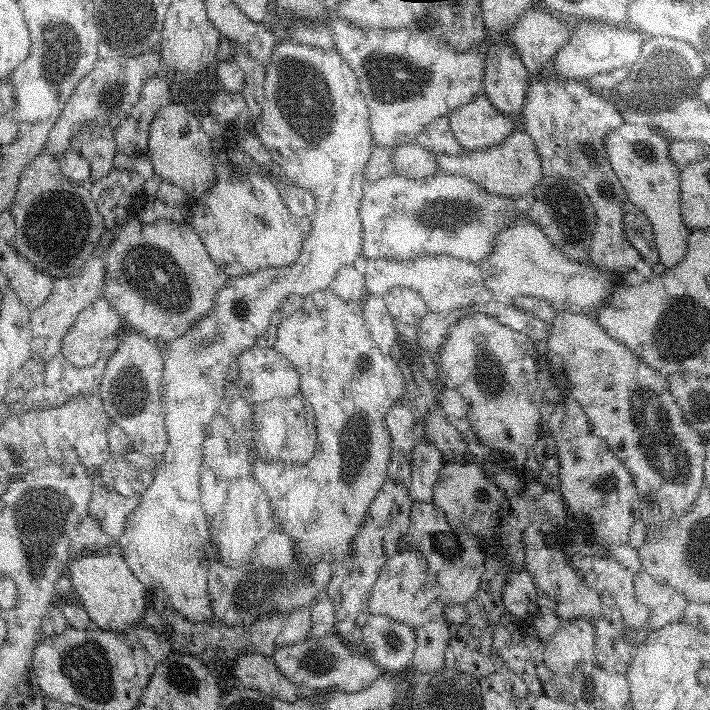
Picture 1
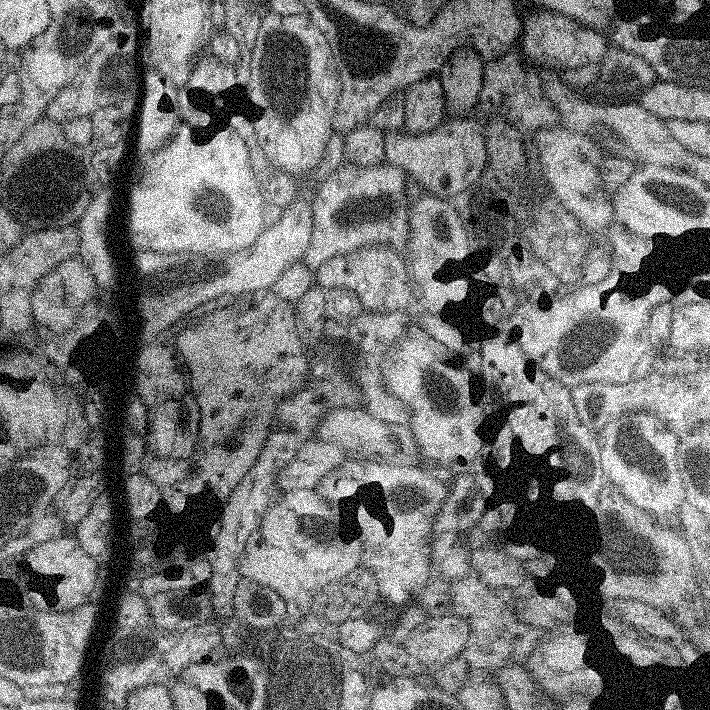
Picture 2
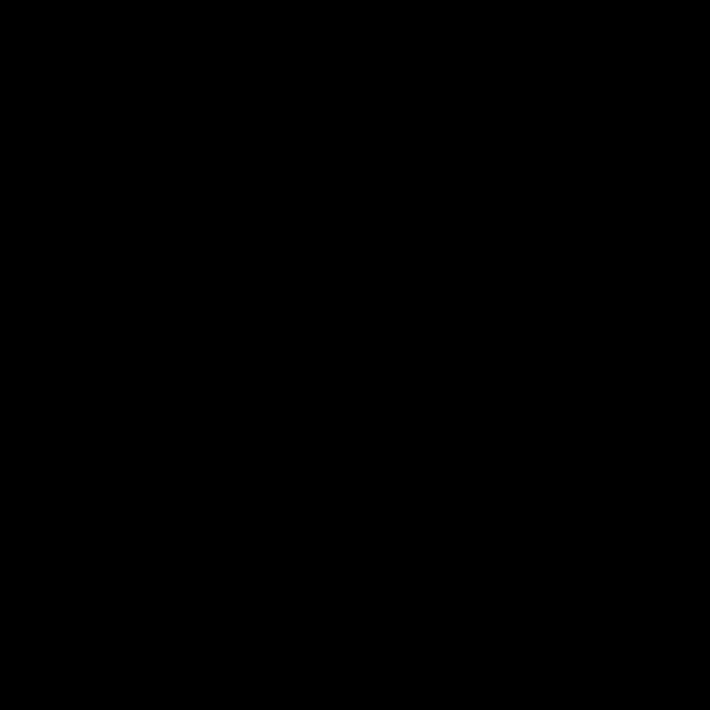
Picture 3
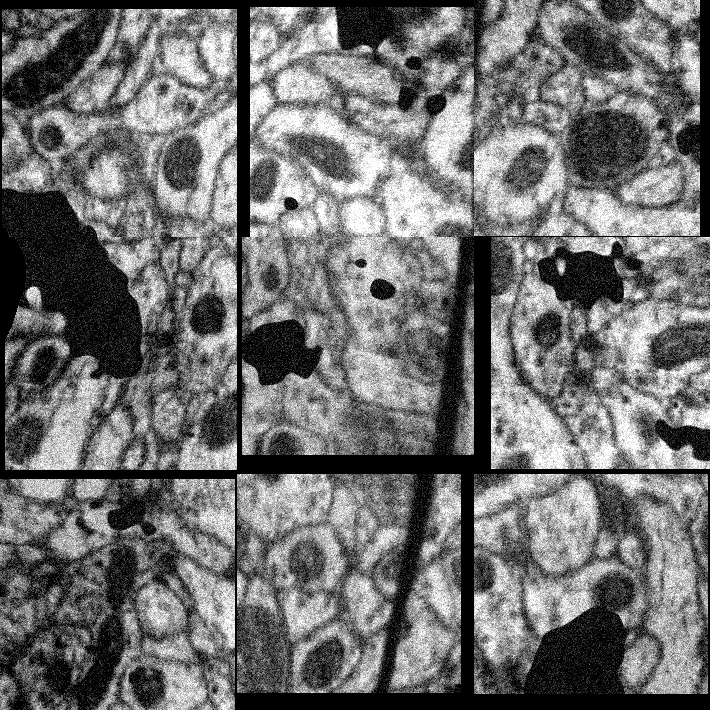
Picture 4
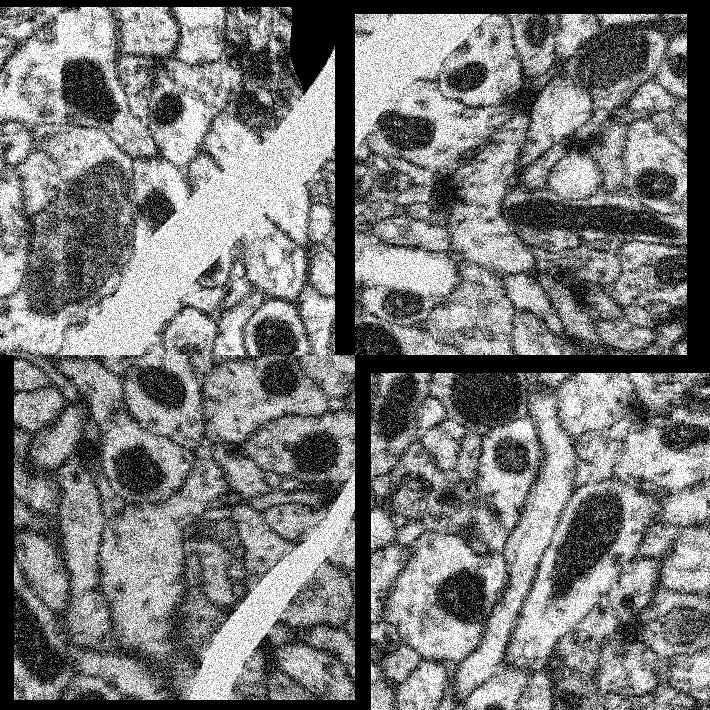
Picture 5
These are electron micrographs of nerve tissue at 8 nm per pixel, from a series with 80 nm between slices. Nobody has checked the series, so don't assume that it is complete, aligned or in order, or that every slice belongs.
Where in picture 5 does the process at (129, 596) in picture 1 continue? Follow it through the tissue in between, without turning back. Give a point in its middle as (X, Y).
(145, 22)

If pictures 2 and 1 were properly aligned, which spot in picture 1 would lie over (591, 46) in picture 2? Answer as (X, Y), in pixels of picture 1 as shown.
(633, 44)

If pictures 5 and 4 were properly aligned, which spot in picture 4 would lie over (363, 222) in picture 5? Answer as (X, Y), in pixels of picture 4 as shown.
(124, 397)

